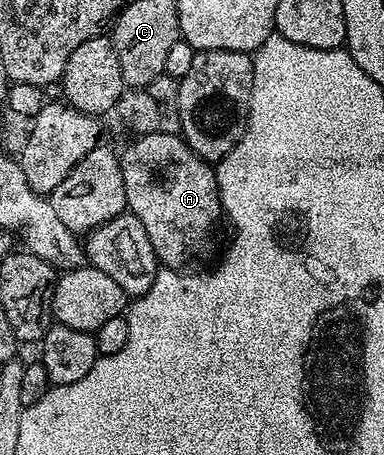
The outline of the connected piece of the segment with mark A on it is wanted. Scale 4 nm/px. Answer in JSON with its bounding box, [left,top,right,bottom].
[119,134,221,268]

